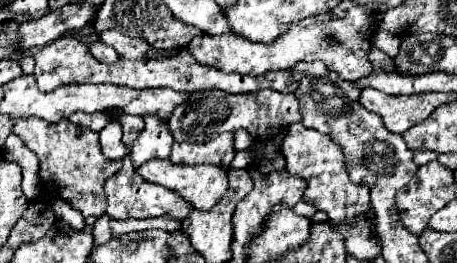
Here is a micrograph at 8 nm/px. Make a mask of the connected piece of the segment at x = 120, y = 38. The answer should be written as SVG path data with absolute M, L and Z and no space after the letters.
M102 32L100 34L100 40L108 46L112 46L120 58L128 58L128 60L134 60L138 56L144 56L150 46L146 44L146 40L142 38L130 38L130 36L124 36L122 32Z

